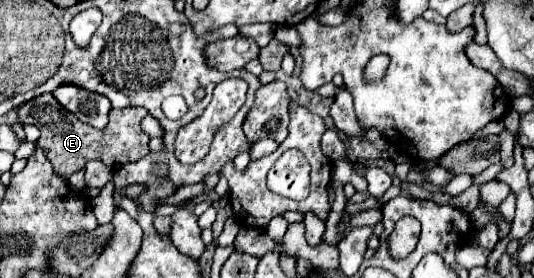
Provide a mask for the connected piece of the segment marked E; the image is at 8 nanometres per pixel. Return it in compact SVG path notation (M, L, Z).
M43 94L41 98L29 100L19 108L19 118L23 124L33 124L41 130L41 138L37 140L39 148L45 152L45 156L51 160L53 170L63 176L65 180L81 170L89 160L101 160L107 166L121 168L127 162L135 162L149 154L149 136L141 130L141 120L147 116L145 108L121 108L111 110L109 124L103 130L91 128L89 124L83 124L79 118L75 118L69 110L63 110L53 94Z

